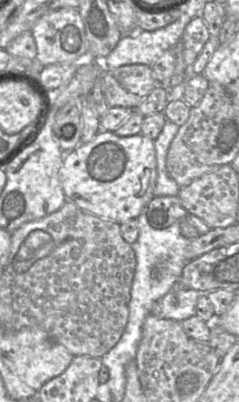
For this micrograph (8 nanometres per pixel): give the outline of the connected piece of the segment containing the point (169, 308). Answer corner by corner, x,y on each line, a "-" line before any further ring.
189,288
184,291
174,291
171,289
170,292
161,297
161,315
157,317
177,321
187,319
195,315
195,307
198,298
200,296
207,296
211,292
213,292
213,289
196,290

